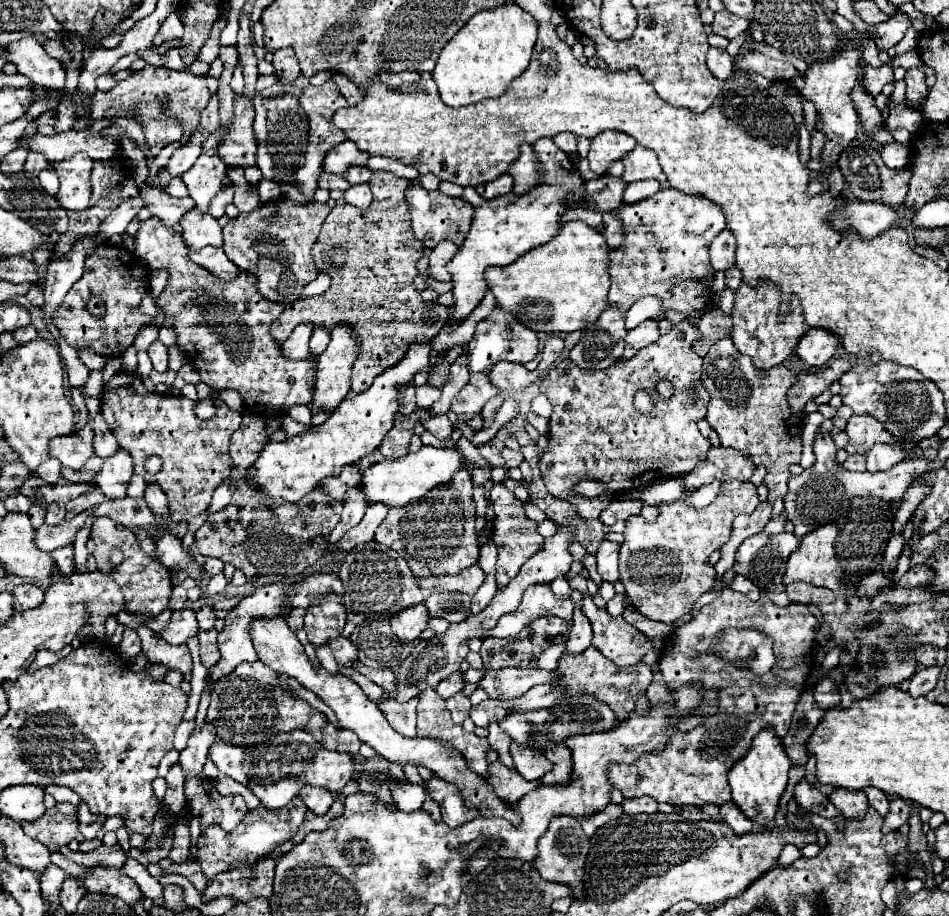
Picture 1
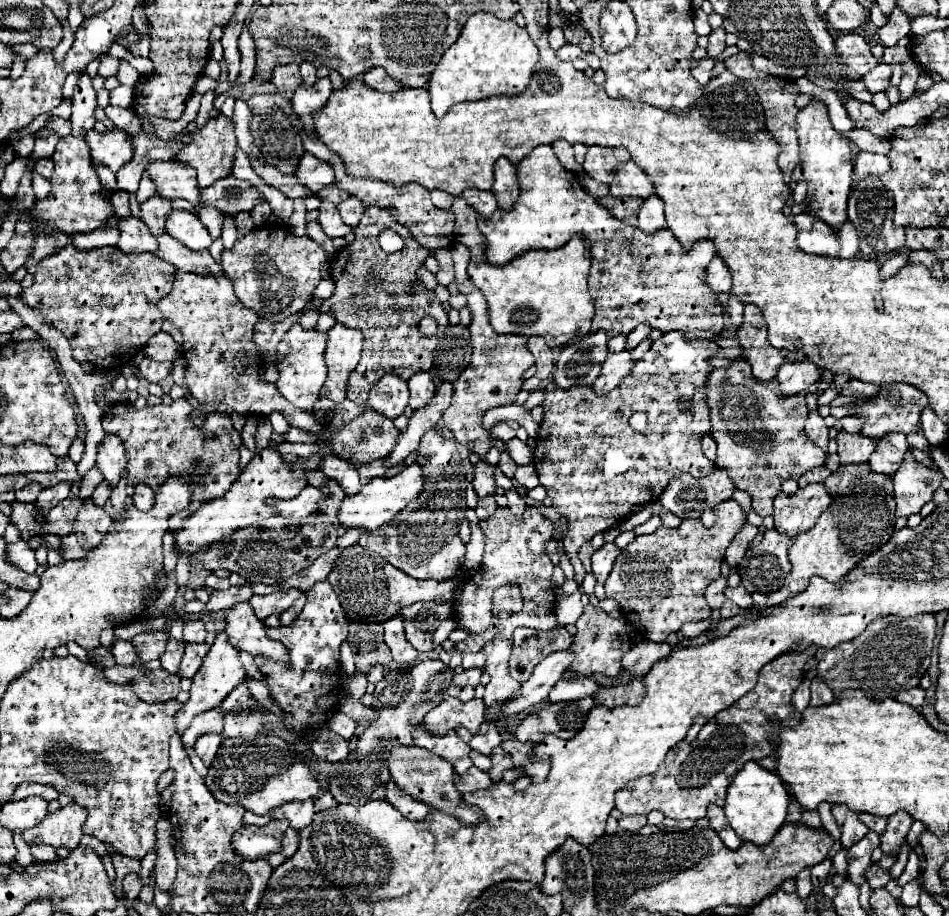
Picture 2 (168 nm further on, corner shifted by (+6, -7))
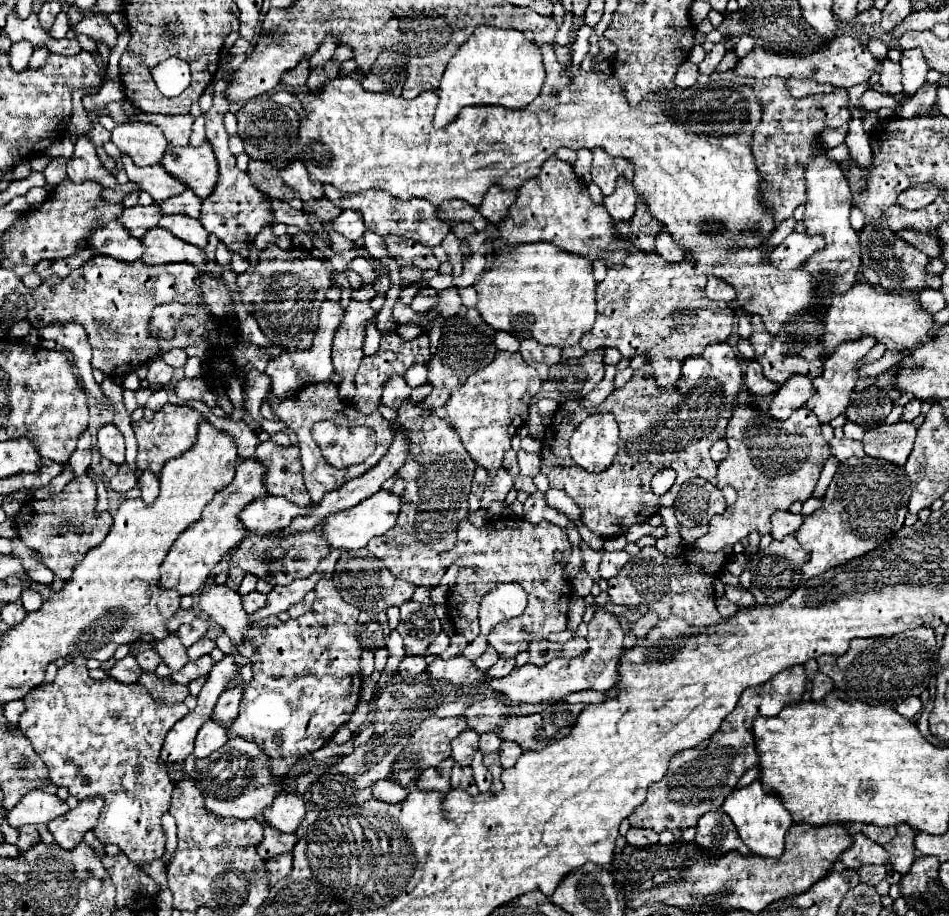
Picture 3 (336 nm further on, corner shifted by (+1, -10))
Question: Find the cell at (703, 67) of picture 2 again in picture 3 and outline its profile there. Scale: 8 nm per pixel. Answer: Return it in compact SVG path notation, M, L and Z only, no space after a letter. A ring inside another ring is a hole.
M686 61L684 65L680 65L680 69L678 69L678 73L676 73L676 87L688 89L688 87L696 85L698 75L700 75L698 65L694 65L692 61Z

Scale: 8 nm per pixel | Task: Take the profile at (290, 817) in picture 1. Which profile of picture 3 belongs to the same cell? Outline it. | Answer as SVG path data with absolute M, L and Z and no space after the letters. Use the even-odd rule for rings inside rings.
M268 825L264 829L264 841L256 847L256 851L262 859L270 859L270 857L290 851L296 845L296 841L298 841L296 833L280 833L278 829L272 829Z

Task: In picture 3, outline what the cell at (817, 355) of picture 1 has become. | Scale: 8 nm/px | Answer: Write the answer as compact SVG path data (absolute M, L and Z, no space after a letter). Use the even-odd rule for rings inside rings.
M792 375L792 379L788 379L774 395L774 401L768 409L768 413L774 419L788 419L792 415L792 411L796 411L798 407L802 407L812 395L814 395L814 385L810 377L804 375Z

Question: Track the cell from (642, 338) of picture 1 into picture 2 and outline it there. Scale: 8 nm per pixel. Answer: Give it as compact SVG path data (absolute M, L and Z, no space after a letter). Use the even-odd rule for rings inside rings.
M623 350L619 354L609 354L607 356L607 362L603 364L603 370L599 374L599 378L591 384L593 392L597 396L603 396L607 394L609 390L617 388L619 382L631 372L631 366L633 366L633 360L631 360L631 352Z

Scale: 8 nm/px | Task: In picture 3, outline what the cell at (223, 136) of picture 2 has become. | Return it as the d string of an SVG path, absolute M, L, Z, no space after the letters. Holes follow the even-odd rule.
M208 141L200 147L168 147L160 163L170 175L184 181L202 199L216 187L216 157Z

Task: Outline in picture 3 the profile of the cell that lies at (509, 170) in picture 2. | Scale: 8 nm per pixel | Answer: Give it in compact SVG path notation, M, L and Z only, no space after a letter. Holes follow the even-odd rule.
M492 185L478 209L490 223L496 225L508 215L508 209L514 199L516 199L516 191L512 189L506 191L506 189L500 189L500 185Z

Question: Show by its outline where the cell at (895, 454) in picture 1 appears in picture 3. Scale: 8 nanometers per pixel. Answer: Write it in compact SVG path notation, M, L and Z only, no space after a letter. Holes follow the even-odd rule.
M900 421L894 425L878 425L874 429L868 429L862 437L862 443L866 455L892 461L894 465L904 465L912 451L914 437L914 425Z

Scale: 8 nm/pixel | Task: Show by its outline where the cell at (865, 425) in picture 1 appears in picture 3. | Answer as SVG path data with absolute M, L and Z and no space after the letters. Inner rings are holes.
M832 439L830 441L830 451L838 461L846 461L848 457L866 457L862 441L854 439Z

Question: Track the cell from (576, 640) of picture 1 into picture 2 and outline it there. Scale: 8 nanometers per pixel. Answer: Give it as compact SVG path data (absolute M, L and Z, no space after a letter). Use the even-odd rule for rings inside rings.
M561 650L555 654L549 654L531 674L527 682L521 684L521 690L511 702L501 702L495 708L487 708L485 722L495 722L503 716L517 716L537 704L543 704L547 700L549 690L559 682L563 672L569 668L573 654L569 650Z

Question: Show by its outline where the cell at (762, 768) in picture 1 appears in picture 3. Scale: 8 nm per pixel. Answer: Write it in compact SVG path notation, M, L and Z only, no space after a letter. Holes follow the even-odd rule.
M760 781L750 783L748 787L736 789L722 807L732 823L738 829L740 839L744 841L744 845L754 853L754 855L764 855L764 857L780 857L784 853L784 837L786 831L792 825L792 817L788 813L788 809L784 809L784 803L780 801L780 797L776 793L768 793Z

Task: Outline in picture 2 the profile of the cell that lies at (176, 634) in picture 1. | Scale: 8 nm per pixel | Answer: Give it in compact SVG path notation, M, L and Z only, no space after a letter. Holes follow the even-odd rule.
M157 630L157 632L143 632L143 634L137 634L133 638L133 646L137 650L137 656L139 660L145 664L145 662L151 662L151 660L157 660L161 658L161 654L165 652L165 646L167 646L167 632L163 630Z

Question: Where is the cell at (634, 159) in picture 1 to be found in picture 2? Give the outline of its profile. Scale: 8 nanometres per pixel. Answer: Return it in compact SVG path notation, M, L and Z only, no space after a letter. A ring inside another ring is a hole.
M623 162L615 166L615 178L609 184L611 196L635 196L635 198L649 198L653 194L651 182L647 182L647 174L635 166L635 162Z

